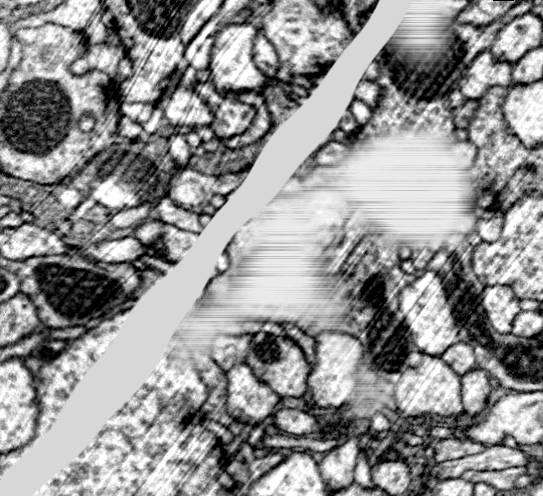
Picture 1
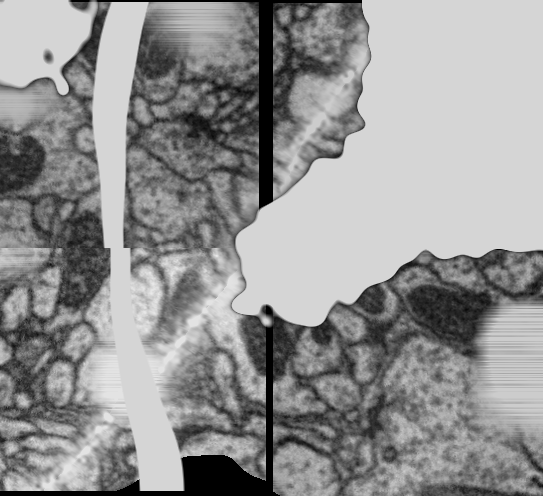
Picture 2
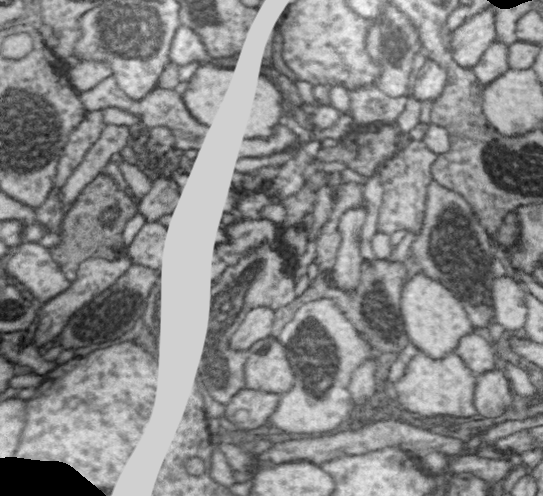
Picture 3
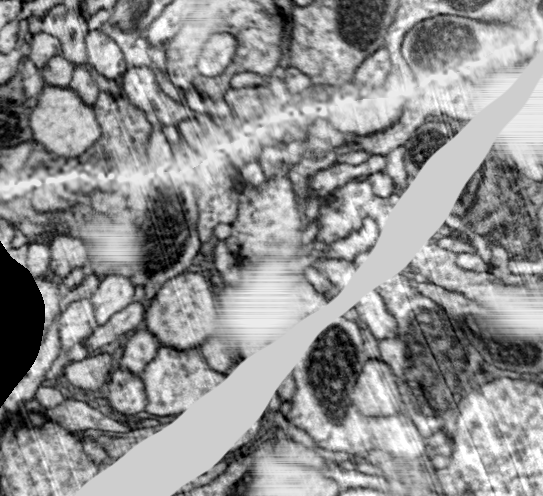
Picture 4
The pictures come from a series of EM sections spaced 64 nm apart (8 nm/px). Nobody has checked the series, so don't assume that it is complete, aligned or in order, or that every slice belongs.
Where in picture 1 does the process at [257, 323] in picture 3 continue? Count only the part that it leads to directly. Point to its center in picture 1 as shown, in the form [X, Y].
[227, 350]

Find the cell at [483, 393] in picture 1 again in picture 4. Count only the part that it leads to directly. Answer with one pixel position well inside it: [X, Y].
[127, 393]

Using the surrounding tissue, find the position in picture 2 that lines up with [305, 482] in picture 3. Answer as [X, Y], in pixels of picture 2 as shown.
[292, 468]

